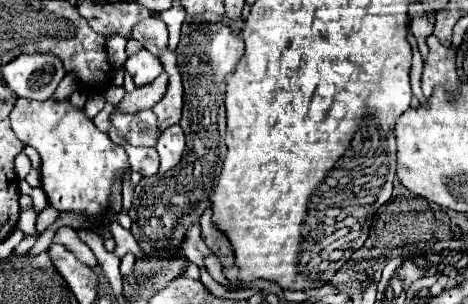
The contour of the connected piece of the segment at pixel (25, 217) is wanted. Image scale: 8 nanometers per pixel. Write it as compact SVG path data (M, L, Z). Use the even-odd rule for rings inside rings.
M29 207L25 211L21 211L19 215L19 225L17 225L23 233L33 233L33 235L39 235L39 231L35 229L35 209Z

